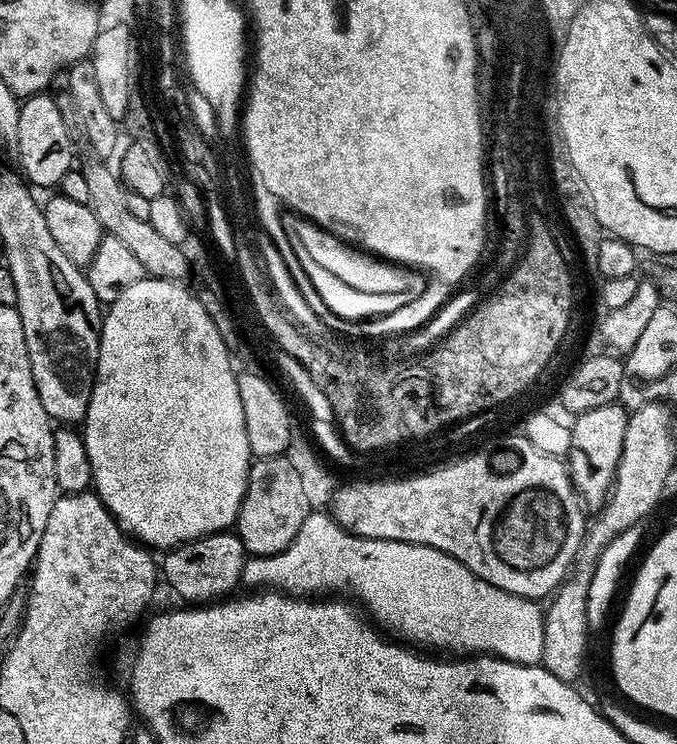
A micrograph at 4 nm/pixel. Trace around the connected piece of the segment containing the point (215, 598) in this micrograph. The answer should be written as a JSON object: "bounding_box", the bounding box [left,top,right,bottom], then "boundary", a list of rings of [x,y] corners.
{"bounding_box":[162,531,246,605],"boundary":[[[235,531],[211,532],[209,536],[178,545],[165,556],[168,557],[162,560],[163,583],[165,580],[184,599],[181,601],[189,605],[223,601],[237,591],[236,587],[241,587],[246,553]]]}

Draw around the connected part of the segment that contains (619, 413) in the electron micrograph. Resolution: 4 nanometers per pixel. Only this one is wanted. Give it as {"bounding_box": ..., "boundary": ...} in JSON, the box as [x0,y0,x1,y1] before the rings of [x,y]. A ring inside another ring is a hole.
{"bounding_box":[566,402,629,510],"boundary":[[[617,402],[598,406],[589,412],[581,412],[573,419],[576,421],[571,421],[572,446],[575,454],[569,455],[566,460],[568,477],[580,493],[581,501],[589,509],[599,510],[604,507],[604,501],[608,499],[608,493],[612,490],[612,483],[616,481],[629,415],[629,409]],[[577,454],[580,456],[576,456]]]}

